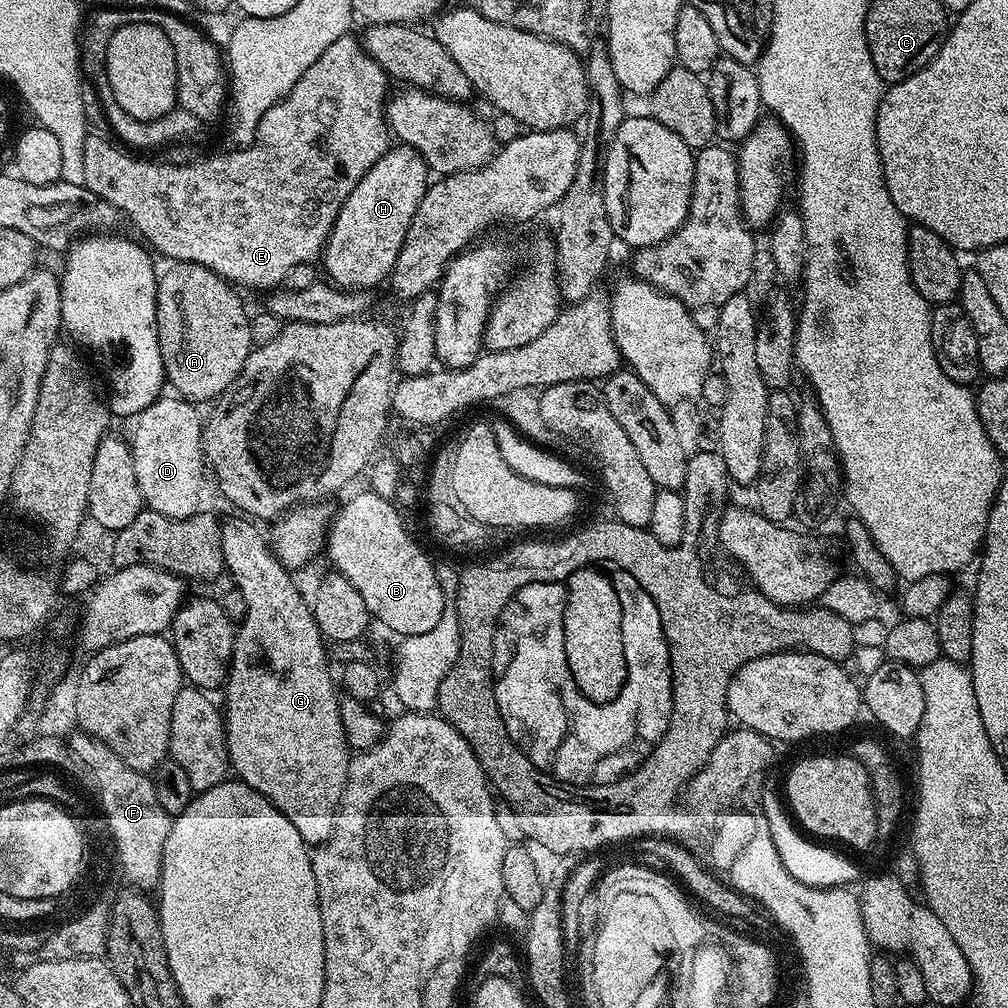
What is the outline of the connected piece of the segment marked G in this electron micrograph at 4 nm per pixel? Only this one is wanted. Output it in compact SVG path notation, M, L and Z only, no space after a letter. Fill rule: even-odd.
M232 514L236 516L223 517L220 520L220 537L222 538L222 558L227 575L232 575L231 583L242 590L242 598L246 598L248 613L245 614L242 623L239 625L234 650L232 651L232 662L228 666L228 679L222 685L224 692L224 704L222 703L222 715L224 717L224 733L228 743L228 763L231 771L238 777L240 783L250 786L262 798L266 798L275 808L290 822L294 822L294 830L302 834L302 838L310 846L319 846L327 842L332 837L332 831L336 825L336 810L340 806L340 799L344 793L344 787L348 781L348 766L350 763L350 749L344 731L342 730L342 720L338 714L338 688L332 685L332 672L327 654L325 652L326 641L320 635L316 619L312 616L312 609L307 599L300 597L300 592L296 589L296 584L292 581L293 573L285 568L272 551L269 541L260 533L261 525L253 522L243 514Z

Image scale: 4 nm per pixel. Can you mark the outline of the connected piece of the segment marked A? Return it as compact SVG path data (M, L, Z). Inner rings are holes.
M172 262L157 279L156 326L158 346L164 360L164 375L167 383L173 384L175 395L189 401L215 401L223 392L229 391L244 369L246 358L252 352L250 338L250 312L240 301L241 293L223 276L214 274L206 266L194 262Z

